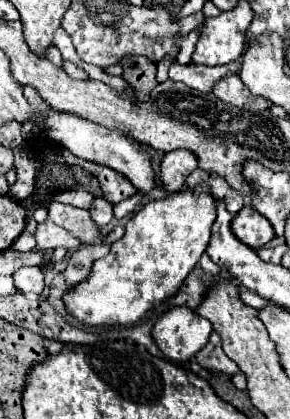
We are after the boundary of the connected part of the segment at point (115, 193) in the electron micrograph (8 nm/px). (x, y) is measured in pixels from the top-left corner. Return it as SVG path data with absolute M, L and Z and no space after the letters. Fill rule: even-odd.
M60 150L60 156L68 162L68 164L78 164L82 168L86 168L88 172L92 172L98 180L100 180L100 188L102 188L102 196L104 200L108 200L110 204L118 204L130 196L134 196L138 190L132 188L132 182L128 182L128 178L120 176L118 172L106 168L106 166L98 166L98 164L90 164L86 160L80 160L76 156L72 156L68 150Z

